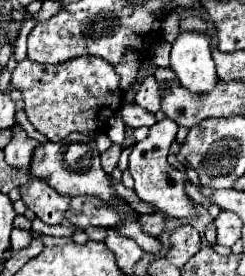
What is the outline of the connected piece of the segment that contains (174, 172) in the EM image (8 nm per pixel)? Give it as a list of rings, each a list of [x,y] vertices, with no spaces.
[[[162,119],[156,125],[150,127],[150,133],[144,141],[138,141],[132,147],[130,153],[130,165],[128,171],[134,179],[134,191],[136,195],[146,201],[152,203],[154,207],[158,207],[162,213],[166,213],[168,217],[178,217],[178,219],[192,219],[198,215],[194,201],[188,197],[186,187],[184,187],[184,173],[178,171],[174,165],[168,163],[168,153],[170,153],[170,145],[174,143],[178,133],[178,125],[172,119]]]

